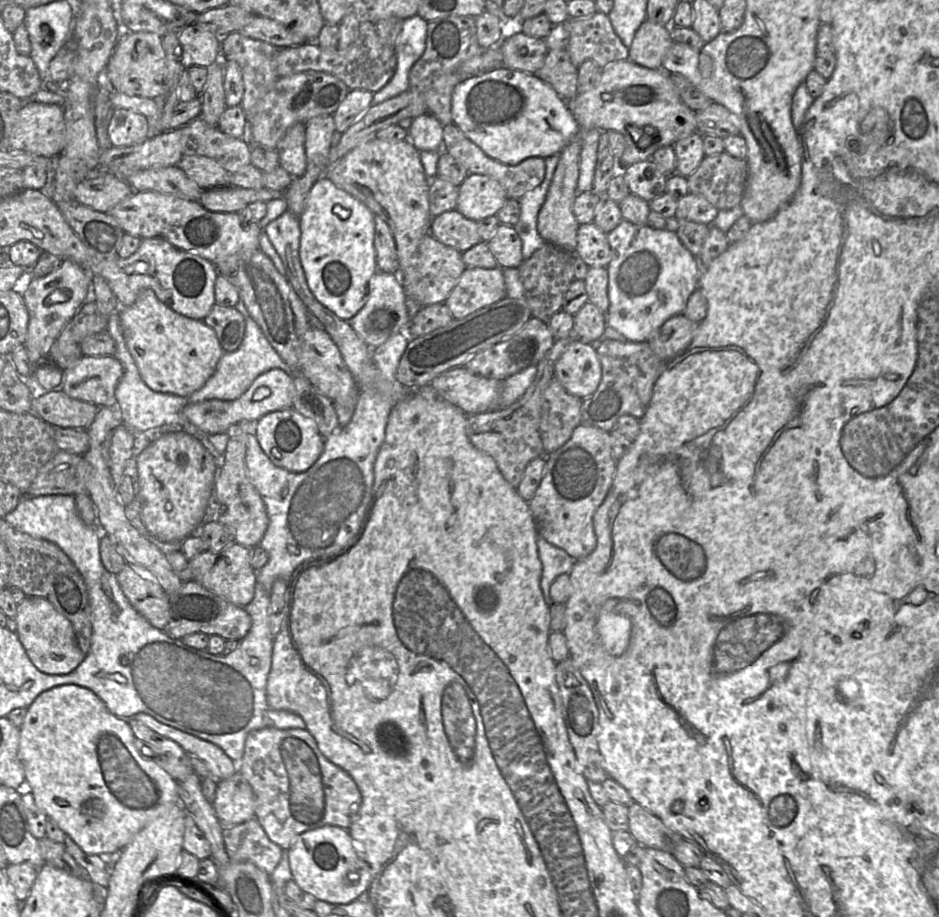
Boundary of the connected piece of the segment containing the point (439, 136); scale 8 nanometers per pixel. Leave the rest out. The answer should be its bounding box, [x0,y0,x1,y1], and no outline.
[408,114,443,151]

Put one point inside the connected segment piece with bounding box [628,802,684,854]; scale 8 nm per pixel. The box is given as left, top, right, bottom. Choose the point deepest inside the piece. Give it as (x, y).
(648, 830)

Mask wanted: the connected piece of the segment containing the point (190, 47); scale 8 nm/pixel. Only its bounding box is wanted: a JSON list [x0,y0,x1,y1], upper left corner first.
[178,23,221,68]

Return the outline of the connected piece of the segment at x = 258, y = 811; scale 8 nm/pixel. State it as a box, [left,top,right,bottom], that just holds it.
[238,727,362,851]

